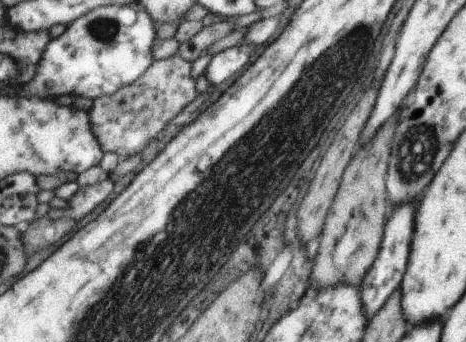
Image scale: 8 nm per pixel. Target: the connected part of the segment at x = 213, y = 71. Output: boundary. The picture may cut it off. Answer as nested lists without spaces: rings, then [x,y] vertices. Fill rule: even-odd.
[[[241,44],[212,56],[203,72],[209,84],[223,84],[227,78],[239,74],[243,66],[249,62],[249,54],[256,48],[253,45]]]

